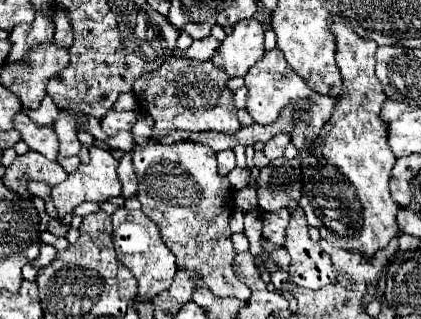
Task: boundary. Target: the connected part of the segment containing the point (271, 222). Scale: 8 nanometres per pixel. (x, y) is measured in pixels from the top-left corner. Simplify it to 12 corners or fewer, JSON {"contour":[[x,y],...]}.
{"contour":[[289,211],[263,213],[263,237],[285,243]]}

